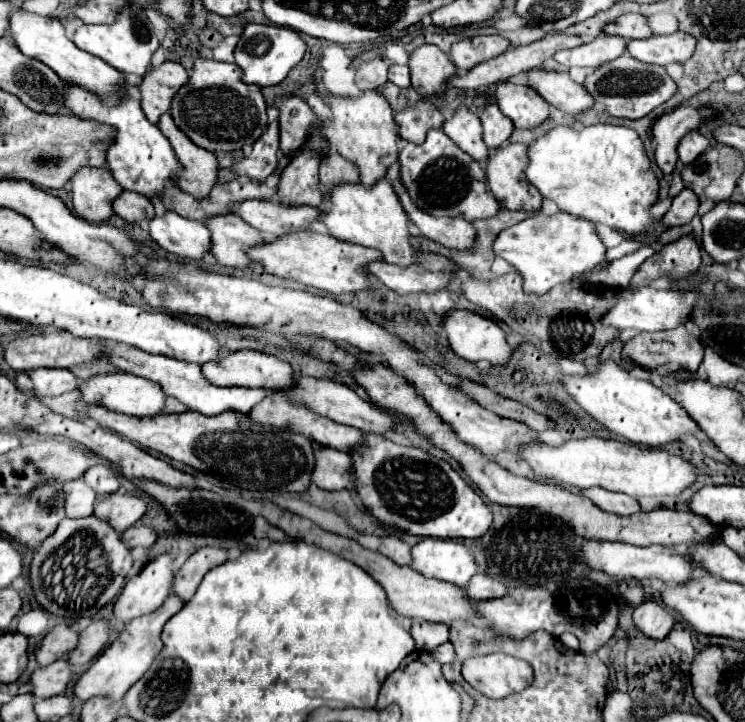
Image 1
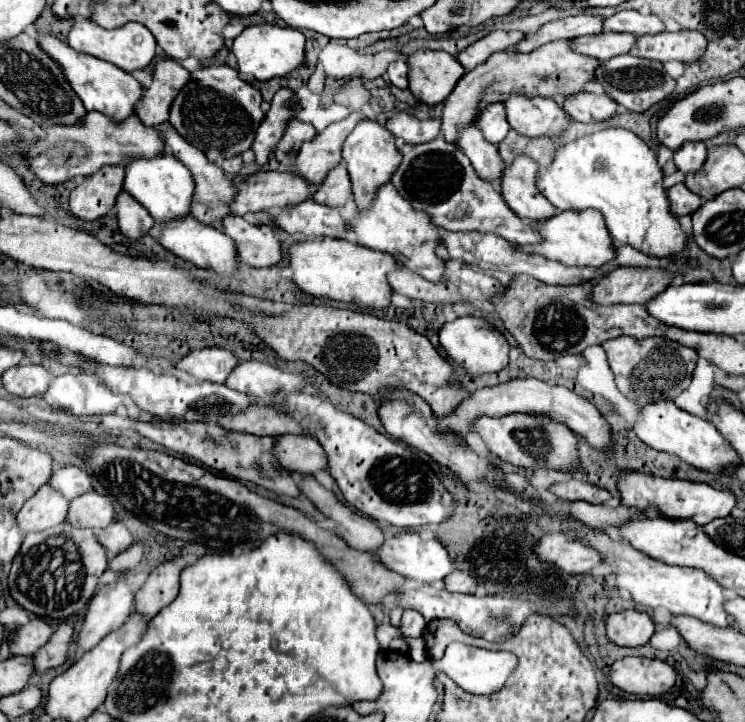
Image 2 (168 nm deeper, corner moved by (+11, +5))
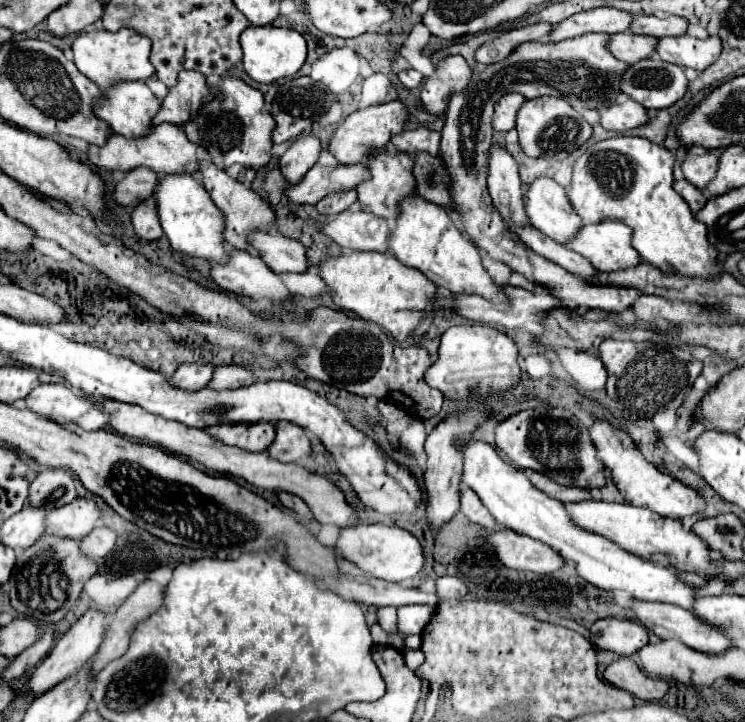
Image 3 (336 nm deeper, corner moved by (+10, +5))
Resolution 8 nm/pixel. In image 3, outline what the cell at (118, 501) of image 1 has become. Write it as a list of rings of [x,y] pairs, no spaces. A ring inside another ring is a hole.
[[[78,497],[68,505],[52,509],[46,515],[46,533],[82,539],[86,537],[100,519],[100,507],[94,499]]]

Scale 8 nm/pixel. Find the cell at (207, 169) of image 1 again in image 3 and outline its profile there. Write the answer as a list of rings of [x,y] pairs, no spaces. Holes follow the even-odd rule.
[[[202,159],[200,165],[198,165],[198,173],[202,177],[202,183],[206,187],[206,191],[210,193],[214,205],[222,211],[224,215],[224,239],[226,239],[226,245],[232,247],[232,249],[248,249],[248,243],[246,243],[246,237],[256,231],[256,229],[262,229],[266,231],[270,227],[270,223],[274,221],[274,209],[262,201],[252,189],[244,187],[240,181],[228,177],[220,167],[216,167],[212,161],[208,159]]]

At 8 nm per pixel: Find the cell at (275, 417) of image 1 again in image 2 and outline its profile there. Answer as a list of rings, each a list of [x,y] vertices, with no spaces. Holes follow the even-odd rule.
[[[249,405],[245,411],[221,417],[217,423],[223,429],[233,429],[237,433],[253,433],[269,437],[279,437],[281,433],[305,431],[299,425],[299,421],[295,421],[291,415],[283,415],[273,407],[263,407],[263,405]]]

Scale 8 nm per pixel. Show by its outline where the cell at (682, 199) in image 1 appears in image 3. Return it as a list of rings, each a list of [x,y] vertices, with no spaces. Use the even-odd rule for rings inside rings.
[[[680,179],[680,181],[674,181],[674,189],[684,197],[684,201],[690,205],[690,209],[692,209],[692,213],[698,213],[704,205],[706,205],[706,197],[704,197],[704,193],[698,189],[698,187],[694,187],[692,183],[688,183],[686,179]]]

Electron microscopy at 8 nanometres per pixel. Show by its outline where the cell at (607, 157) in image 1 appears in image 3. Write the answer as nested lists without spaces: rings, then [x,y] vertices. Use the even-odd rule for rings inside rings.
[[[618,135],[588,145],[588,155],[580,155],[572,171],[572,187],[568,191],[570,205],[582,223],[598,223],[602,219],[616,219],[632,229],[632,247],[640,253],[644,261],[658,265],[658,269],[670,269],[686,273],[686,277],[716,277],[720,269],[716,267],[718,251],[706,241],[706,225],[694,219],[694,213],[686,201],[672,189],[672,165],[674,155],[656,143],[642,137]]]

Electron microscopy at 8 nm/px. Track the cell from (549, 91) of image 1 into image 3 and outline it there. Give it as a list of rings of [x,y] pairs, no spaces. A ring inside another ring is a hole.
[[[628,99],[626,103],[610,103],[600,113],[600,121],[604,129],[612,131],[628,131],[640,127],[648,121],[648,113],[636,101]]]

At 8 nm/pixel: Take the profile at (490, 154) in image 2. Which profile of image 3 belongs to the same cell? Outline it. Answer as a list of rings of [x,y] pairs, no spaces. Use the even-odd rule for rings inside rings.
[[[492,145],[488,151],[488,191],[500,213],[514,213],[514,221],[526,221],[526,213],[522,209],[524,189],[516,161],[498,145]]]

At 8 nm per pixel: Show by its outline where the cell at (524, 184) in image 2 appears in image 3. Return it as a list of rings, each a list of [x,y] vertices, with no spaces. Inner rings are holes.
[[[538,177],[526,187],[524,207],[530,223],[558,243],[572,237],[582,225],[580,217],[566,201],[564,187],[550,177]]]

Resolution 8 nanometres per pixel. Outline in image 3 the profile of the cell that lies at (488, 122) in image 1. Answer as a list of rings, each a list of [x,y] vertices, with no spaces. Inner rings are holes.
[[[510,93],[502,97],[496,107],[494,107],[494,117],[492,117],[492,129],[494,131],[510,131],[516,125],[516,111],[522,105],[524,97],[520,93]]]

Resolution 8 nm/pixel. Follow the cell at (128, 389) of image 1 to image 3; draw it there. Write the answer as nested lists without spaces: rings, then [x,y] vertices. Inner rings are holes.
[[[48,383],[38,385],[30,397],[26,397],[26,407],[30,411],[48,417],[52,421],[76,421],[90,409],[96,409],[98,403],[86,395],[78,395],[78,391],[70,383]]]

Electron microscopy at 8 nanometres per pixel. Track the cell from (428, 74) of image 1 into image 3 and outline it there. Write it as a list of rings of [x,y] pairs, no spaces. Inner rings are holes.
[[[448,55],[438,61],[434,73],[424,79],[420,101],[432,115],[442,115],[446,111],[452,93],[460,93],[470,81],[472,69],[460,55]]]

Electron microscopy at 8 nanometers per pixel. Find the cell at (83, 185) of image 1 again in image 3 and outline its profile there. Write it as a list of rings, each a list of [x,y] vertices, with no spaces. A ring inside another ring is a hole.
[[[146,167],[128,171],[128,173],[124,173],[122,181],[114,183],[112,201],[118,205],[124,205],[124,207],[134,207],[134,205],[138,205],[138,201],[144,201],[146,197],[150,197],[156,179],[158,179],[156,173]]]

